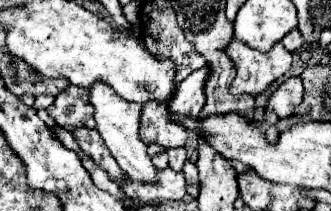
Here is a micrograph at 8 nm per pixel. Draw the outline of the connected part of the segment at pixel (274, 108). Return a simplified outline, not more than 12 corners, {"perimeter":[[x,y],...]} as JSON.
{"perimeter":[[288,78],[270,94],[266,110],[292,116],[304,92],[302,80]]}

